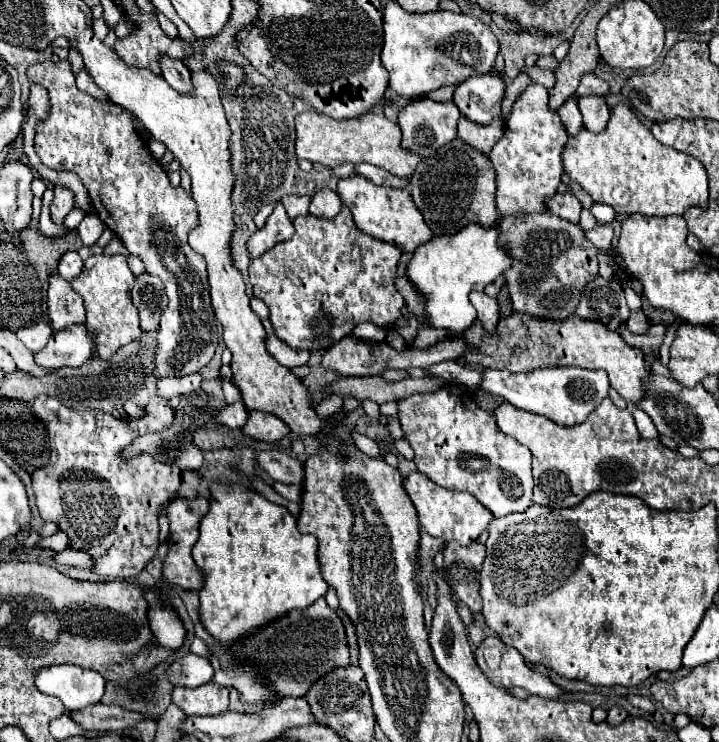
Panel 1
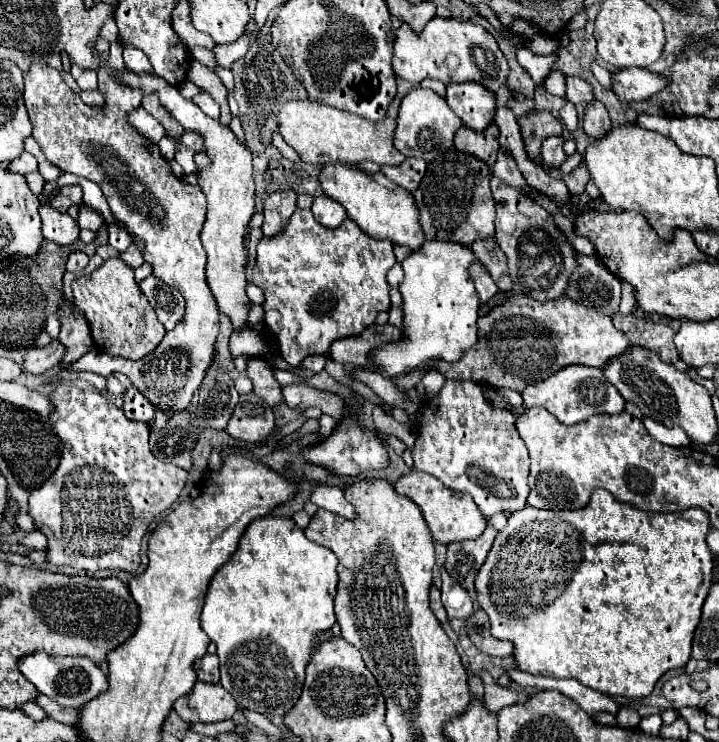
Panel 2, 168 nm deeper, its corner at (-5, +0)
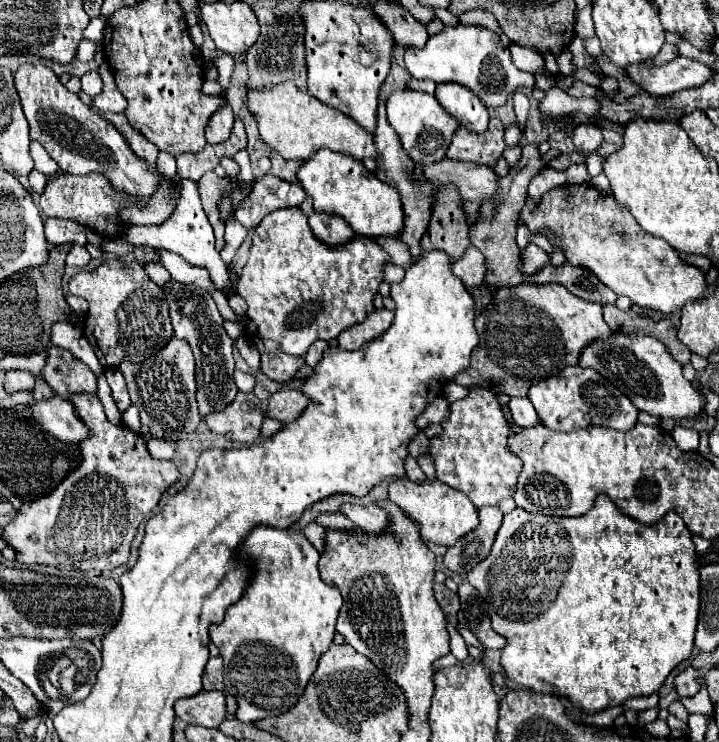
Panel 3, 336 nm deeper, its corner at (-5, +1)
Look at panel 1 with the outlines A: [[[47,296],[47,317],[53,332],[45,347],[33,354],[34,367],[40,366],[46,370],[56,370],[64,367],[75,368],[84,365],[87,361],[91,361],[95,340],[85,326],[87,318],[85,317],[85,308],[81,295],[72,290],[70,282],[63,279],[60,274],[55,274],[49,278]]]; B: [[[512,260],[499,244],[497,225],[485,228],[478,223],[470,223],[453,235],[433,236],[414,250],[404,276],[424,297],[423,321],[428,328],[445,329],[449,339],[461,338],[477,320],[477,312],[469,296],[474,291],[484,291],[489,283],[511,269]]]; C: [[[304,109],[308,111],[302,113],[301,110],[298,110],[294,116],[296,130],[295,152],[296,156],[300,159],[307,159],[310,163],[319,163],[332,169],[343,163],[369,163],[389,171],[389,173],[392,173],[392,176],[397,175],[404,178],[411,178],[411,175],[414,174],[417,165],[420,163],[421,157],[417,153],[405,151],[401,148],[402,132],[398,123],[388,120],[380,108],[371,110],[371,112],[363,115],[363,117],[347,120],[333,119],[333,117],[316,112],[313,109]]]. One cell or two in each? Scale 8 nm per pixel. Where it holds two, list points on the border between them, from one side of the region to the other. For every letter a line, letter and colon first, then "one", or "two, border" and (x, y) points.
A: two, border (84, 325), (74, 324), (53, 332)
B: one
C: one

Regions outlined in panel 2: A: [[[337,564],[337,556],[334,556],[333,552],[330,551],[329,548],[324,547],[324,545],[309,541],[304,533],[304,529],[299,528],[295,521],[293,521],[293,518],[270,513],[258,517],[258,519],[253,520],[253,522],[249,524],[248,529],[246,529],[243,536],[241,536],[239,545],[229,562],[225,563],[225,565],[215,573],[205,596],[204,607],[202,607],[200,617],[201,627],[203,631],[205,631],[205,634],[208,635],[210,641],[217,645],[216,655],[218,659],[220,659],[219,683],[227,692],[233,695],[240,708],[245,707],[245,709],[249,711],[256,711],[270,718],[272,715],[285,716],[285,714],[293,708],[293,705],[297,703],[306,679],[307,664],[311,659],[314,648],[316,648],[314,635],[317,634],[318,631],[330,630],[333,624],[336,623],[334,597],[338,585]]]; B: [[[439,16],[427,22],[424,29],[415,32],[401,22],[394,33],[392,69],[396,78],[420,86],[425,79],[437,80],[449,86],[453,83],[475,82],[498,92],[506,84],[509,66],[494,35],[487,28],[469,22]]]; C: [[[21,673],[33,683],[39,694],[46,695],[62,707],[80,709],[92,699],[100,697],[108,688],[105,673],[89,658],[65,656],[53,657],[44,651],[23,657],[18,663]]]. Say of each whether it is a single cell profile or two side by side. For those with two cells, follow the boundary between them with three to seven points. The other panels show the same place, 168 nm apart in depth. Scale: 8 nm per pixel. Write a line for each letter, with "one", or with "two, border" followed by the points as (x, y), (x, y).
A: one
B: one
C: one

